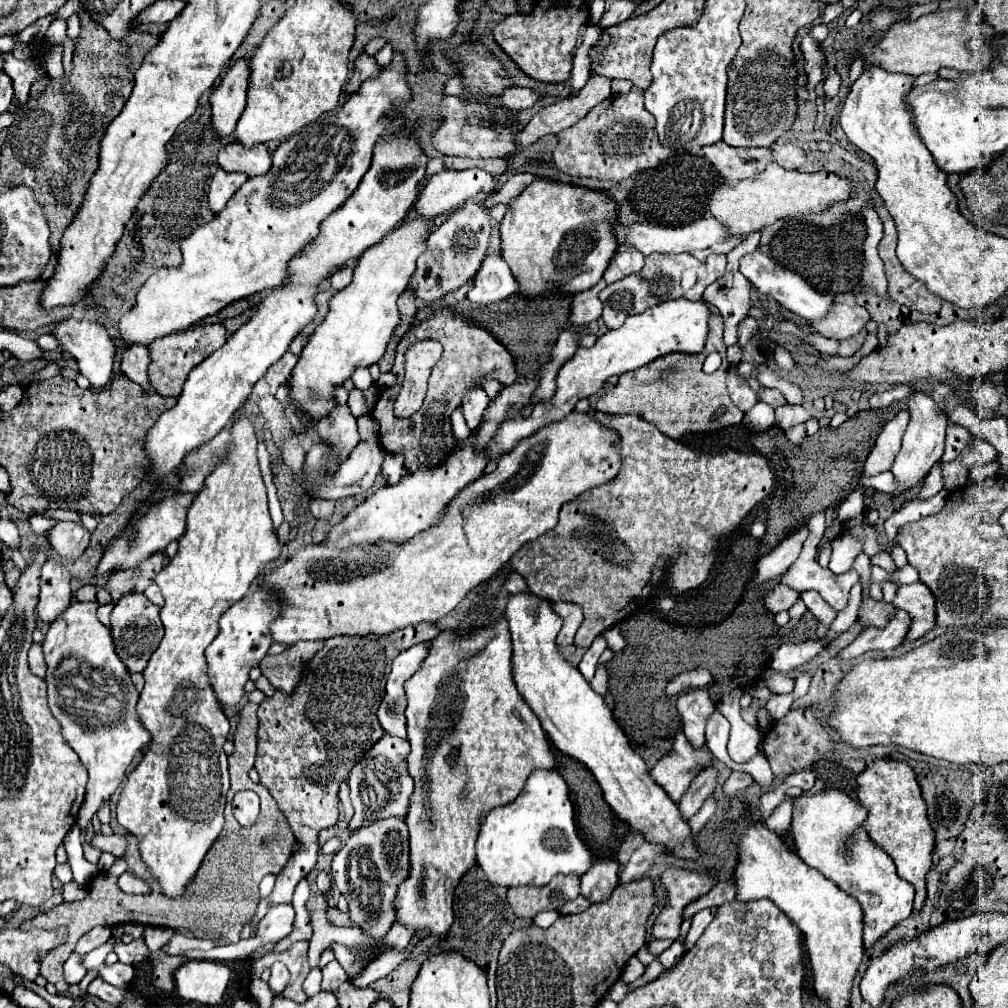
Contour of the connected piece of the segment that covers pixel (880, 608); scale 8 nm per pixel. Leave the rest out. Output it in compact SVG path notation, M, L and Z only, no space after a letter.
M866 594L860 602L856 620L862 624L862 628L884 628L894 616L894 612L896 612L894 604L876 602L870 598L870 594Z

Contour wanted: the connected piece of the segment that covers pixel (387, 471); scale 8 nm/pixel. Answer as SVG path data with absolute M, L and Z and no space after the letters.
M387 453L382 464L382 475L389 485L396 484L404 476L404 456L400 453Z

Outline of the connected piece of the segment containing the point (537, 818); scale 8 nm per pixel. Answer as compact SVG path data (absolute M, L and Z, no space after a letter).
M536 770L520 796L492 810L478 832L476 862L496 886L544 886L556 874L582 876L592 866L592 852L578 838L568 786L556 770Z

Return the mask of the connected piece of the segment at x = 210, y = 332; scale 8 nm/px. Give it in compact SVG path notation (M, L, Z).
M200 324L194 326L190 330L186 330L186 334L170 334L168 338L160 338L150 346L152 352L152 364L150 364L150 382L152 386L158 390L158 394L162 396L180 396L182 384L186 382L186 374L200 364L204 358L208 358L216 346L224 346L228 340L226 328L224 324Z

